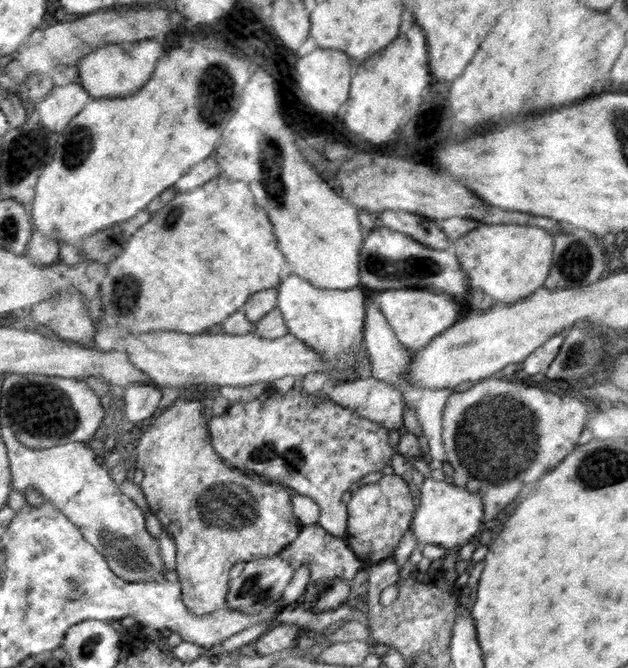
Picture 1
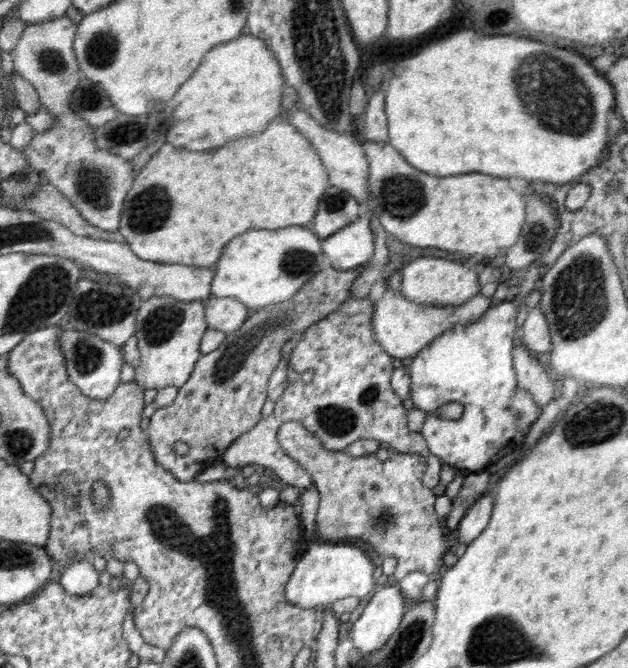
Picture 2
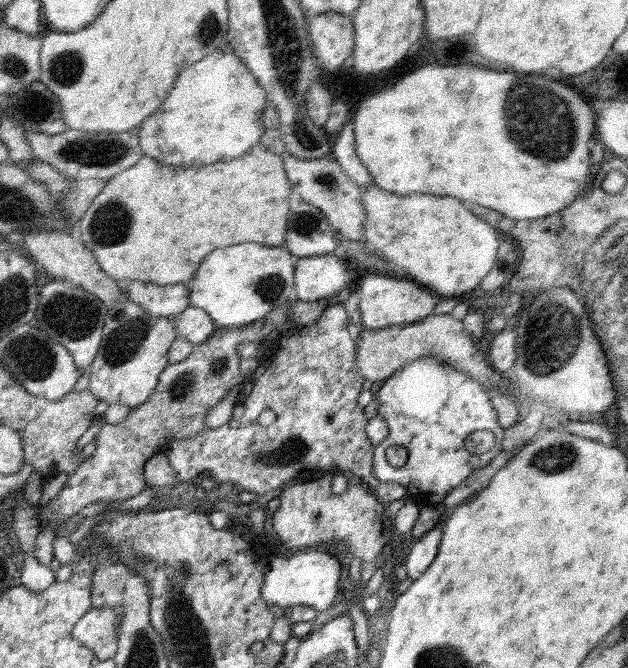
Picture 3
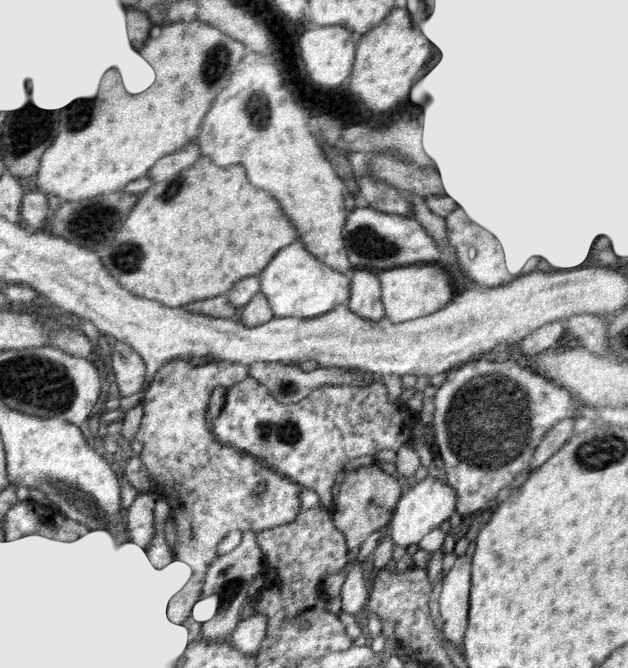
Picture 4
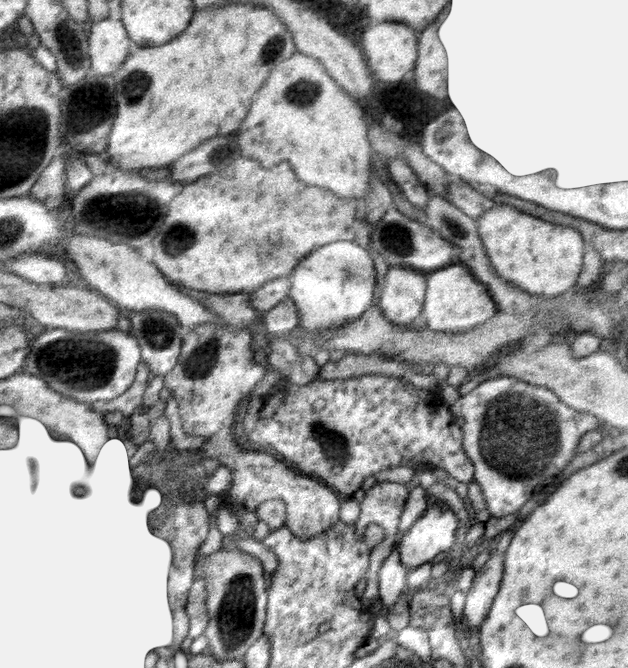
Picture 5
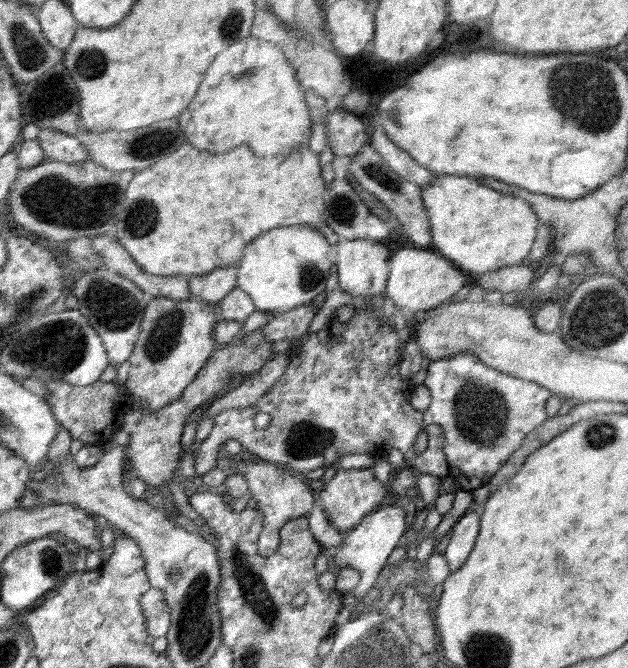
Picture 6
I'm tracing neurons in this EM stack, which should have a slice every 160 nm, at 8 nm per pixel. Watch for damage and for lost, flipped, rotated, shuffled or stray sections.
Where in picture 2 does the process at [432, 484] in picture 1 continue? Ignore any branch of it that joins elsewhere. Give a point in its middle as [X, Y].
[328, 573]

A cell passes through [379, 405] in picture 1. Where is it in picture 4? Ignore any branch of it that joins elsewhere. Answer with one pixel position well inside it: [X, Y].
[288, 383]

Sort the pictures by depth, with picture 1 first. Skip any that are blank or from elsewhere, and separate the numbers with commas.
1, 4, 5, 6, 3, 2

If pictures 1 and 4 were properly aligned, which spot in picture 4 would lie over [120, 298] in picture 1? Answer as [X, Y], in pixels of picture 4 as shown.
[115, 273]

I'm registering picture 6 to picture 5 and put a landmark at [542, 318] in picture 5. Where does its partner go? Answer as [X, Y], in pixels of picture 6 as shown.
[502, 294]

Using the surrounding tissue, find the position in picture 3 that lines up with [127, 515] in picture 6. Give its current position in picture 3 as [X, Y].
[83, 527]

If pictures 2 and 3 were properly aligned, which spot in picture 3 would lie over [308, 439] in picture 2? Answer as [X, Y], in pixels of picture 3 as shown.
[267, 457]

